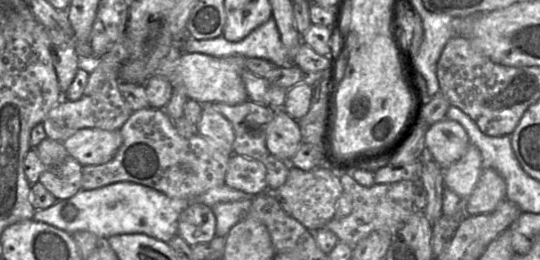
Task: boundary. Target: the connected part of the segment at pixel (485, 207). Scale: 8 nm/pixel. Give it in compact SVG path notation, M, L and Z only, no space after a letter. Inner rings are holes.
M483 169L472 194L465 200L465 215L494 211L506 199L506 183L494 169Z

